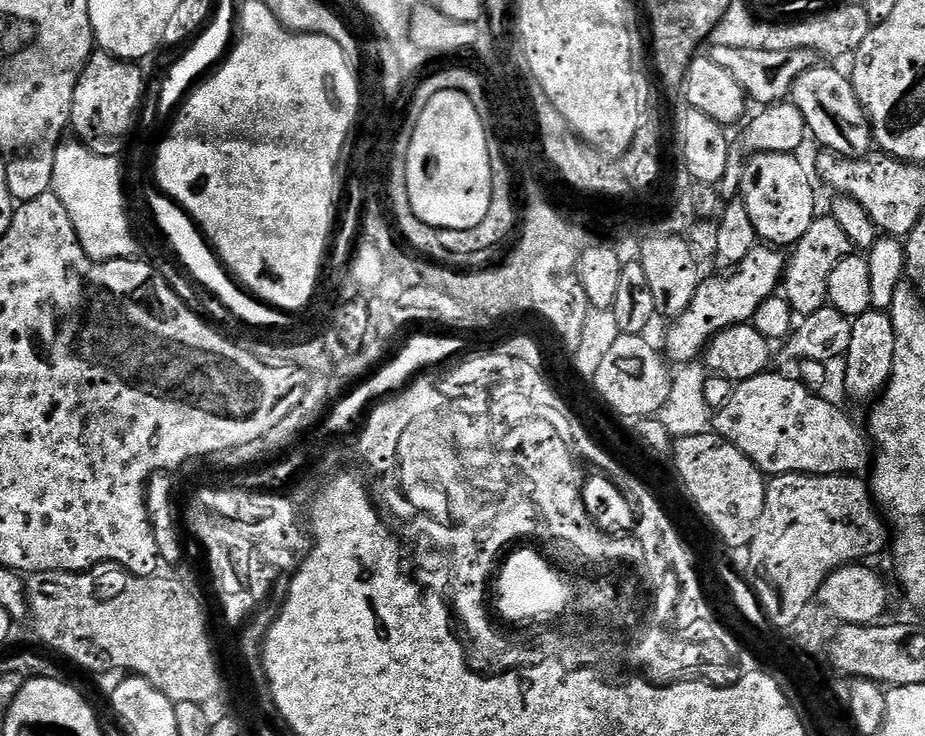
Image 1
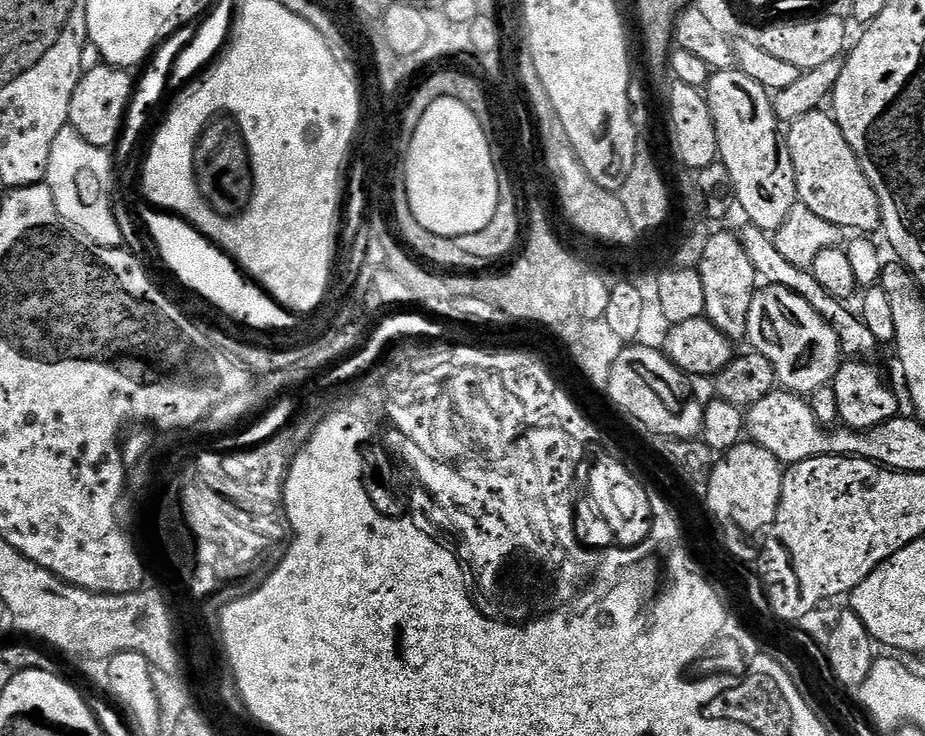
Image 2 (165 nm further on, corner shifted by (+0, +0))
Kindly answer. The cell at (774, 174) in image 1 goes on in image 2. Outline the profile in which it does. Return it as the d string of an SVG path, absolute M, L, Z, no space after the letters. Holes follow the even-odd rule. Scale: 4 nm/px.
M735 66L713 71L708 78L706 95L710 118L714 118L714 130L718 134L718 160L729 171L735 203L739 211L748 215L747 223L774 234L798 201L794 162L790 162L788 142L782 135L773 97L767 88Z

